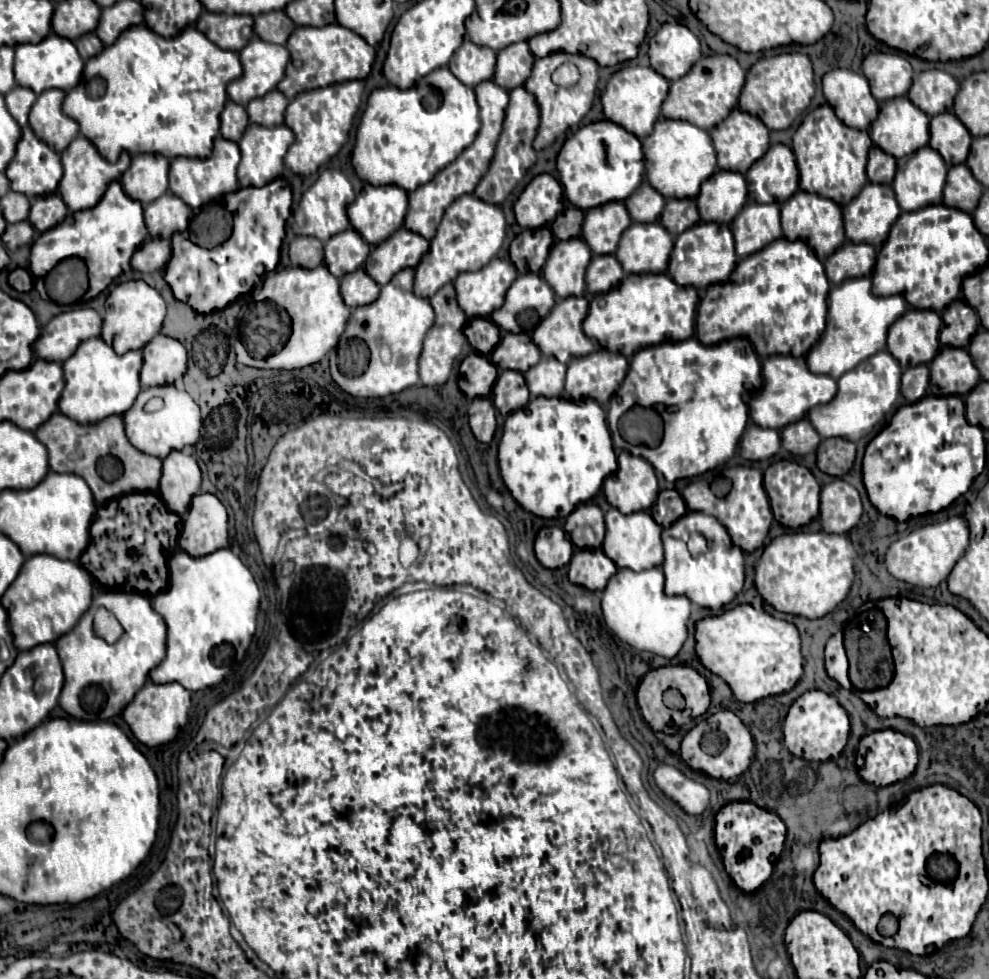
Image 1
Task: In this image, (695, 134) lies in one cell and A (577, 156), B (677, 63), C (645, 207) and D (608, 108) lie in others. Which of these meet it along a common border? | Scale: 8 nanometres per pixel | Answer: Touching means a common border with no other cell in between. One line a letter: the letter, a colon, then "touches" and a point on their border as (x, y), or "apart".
A: touches (642, 159)
B: apart
C: touches (654, 189)
D: touches (653, 128)

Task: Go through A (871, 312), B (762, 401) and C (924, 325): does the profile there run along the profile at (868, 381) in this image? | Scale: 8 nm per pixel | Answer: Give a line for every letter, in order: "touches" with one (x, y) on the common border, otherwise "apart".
A: touches (861, 361)
B: touches (824, 403)
C: touches (895, 359)

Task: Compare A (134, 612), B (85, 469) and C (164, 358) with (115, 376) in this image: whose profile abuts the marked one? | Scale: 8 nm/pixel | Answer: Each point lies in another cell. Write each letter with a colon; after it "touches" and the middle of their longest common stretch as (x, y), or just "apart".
A: apart
B: touches (86, 423)
C: touches (140, 369)

